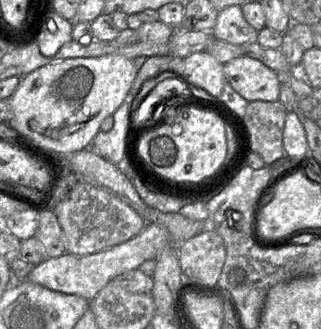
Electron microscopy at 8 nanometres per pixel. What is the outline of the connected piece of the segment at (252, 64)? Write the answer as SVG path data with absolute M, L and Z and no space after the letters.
M242 55L224 64L223 70L233 90L248 102L279 99L279 77L261 61Z

